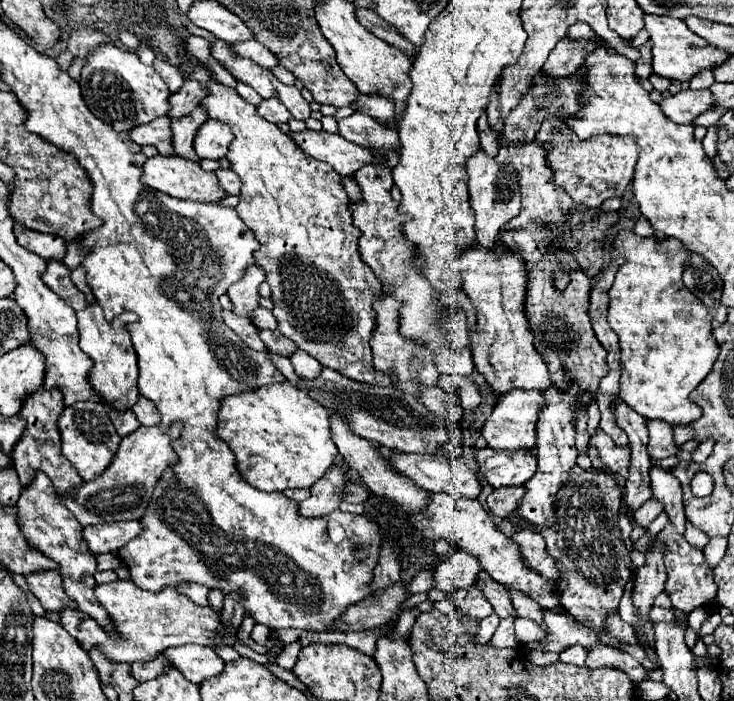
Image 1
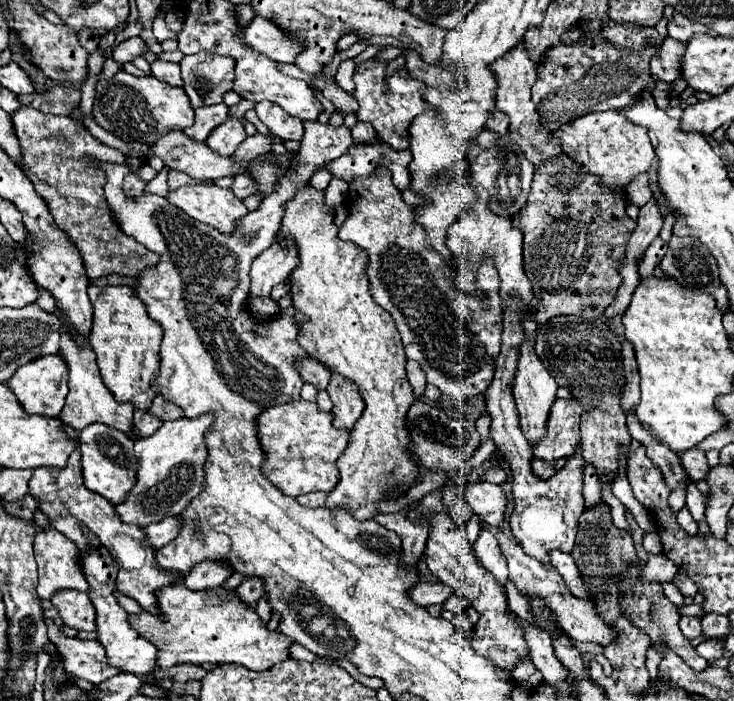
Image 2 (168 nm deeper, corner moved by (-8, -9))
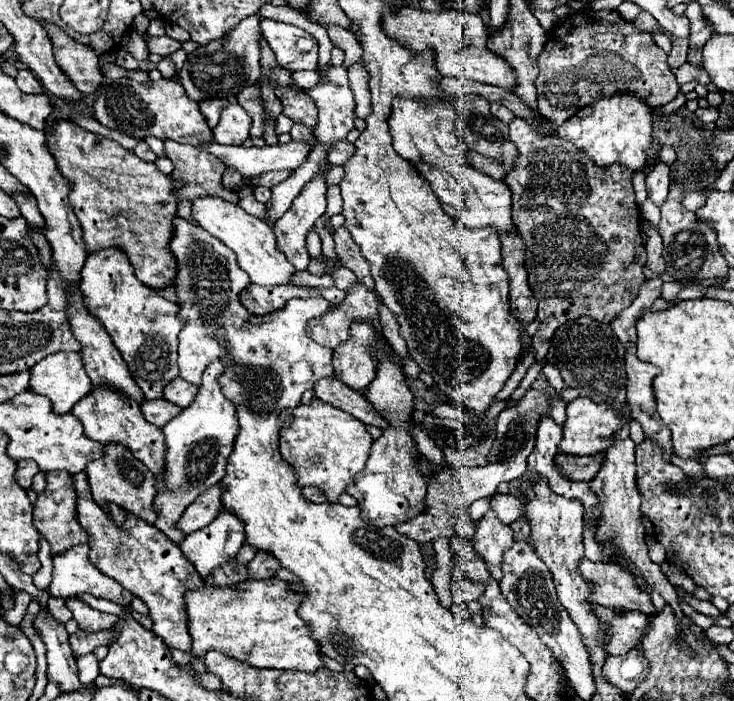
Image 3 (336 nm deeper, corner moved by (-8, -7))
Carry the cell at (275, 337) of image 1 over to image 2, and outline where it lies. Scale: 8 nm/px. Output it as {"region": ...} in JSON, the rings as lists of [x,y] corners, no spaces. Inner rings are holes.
{"region":[[[308,360],[304,362],[304,366],[300,366],[300,376],[304,378],[304,382],[316,386],[318,390],[326,390],[328,380],[330,380],[330,370],[318,364],[316,360]]]}

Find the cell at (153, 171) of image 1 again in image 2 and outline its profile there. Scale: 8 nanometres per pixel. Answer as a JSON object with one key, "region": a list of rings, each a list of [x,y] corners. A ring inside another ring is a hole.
{"region":[[[214,184],[182,186],[168,192],[168,202],[184,210],[190,218],[210,224],[222,234],[236,232],[236,222],[248,214],[248,208],[234,196],[232,190]]]}

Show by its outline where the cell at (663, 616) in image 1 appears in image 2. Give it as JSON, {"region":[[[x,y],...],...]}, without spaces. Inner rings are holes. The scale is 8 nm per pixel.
{"region":[[[682,616],[680,618],[680,630],[684,632],[684,636],[688,640],[694,640],[698,636],[702,636],[702,624],[700,624],[700,618],[688,618],[688,616]]]}

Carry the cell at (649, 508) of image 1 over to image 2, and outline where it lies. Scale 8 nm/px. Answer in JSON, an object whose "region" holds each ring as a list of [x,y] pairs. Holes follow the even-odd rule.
{"region":[[[676,488],[672,494],[670,494],[670,498],[668,498],[668,504],[670,504],[670,508],[674,508],[674,510],[682,510],[686,504],[684,504],[684,498],[686,498],[686,488]]]}

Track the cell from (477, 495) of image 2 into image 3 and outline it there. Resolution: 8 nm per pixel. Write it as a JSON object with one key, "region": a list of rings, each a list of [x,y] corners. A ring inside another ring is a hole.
{"region":[[[494,494],[490,496],[490,506],[504,524],[512,524],[518,518],[524,518],[524,504],[512,494]]]}

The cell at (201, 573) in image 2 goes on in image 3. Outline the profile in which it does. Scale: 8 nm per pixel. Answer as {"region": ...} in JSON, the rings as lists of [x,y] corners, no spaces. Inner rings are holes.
{"region":[[[220,512],[216,516],[216,520],[212,520],[212,524],[208,524],[206,528],[200,528],[200,532],[192,532],[188,534],[178,546],[184,554],[184,558],[188,558],[196,572],[202,576],[202,580],[206,580],[210,576],[210,572],[214,572],[216,568],[232,562],[238,554],[238,550],[244,544],[244,524],[242,520],[238,520],[236,516],[232,516],[230,512]]]}

